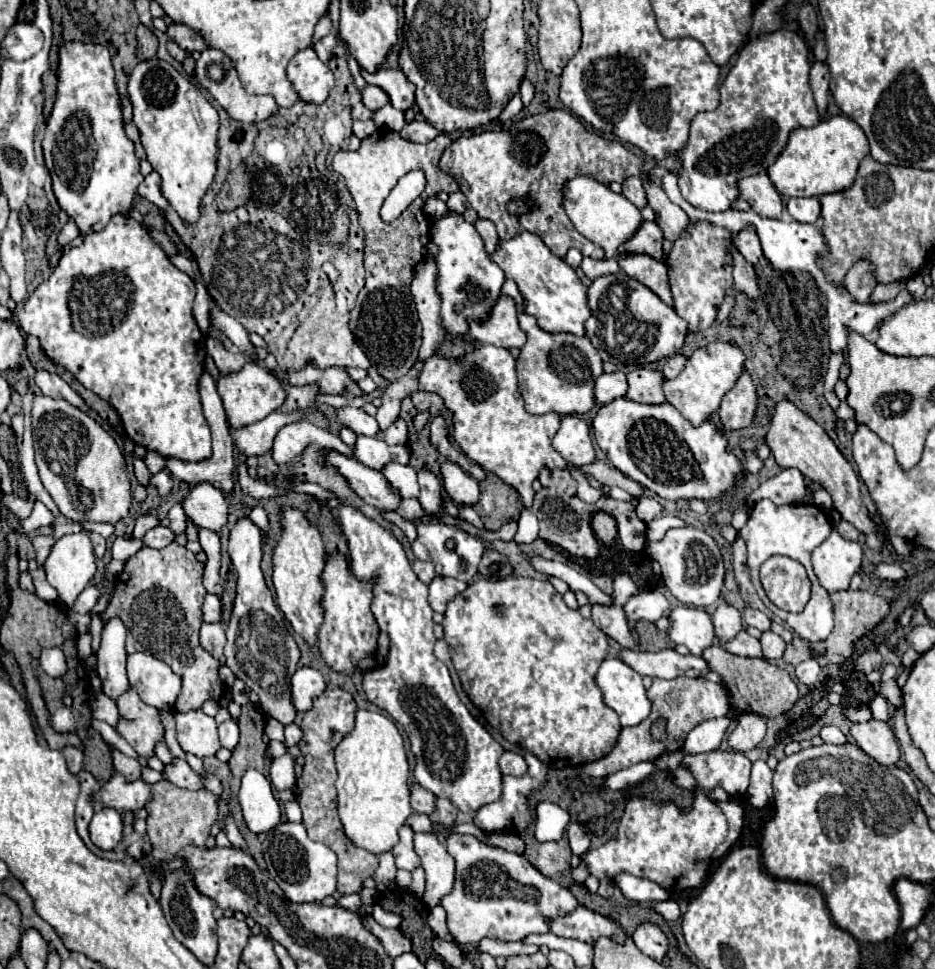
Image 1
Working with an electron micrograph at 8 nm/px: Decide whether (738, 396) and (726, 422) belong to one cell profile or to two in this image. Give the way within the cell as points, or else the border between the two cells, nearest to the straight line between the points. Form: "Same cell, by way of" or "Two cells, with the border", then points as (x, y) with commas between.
Same cell, by way of (729, 409)

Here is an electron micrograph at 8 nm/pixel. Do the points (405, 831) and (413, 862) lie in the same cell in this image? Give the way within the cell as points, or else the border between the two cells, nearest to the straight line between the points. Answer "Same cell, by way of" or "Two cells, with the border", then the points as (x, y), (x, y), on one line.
Same cell, by way of (408, 847)

